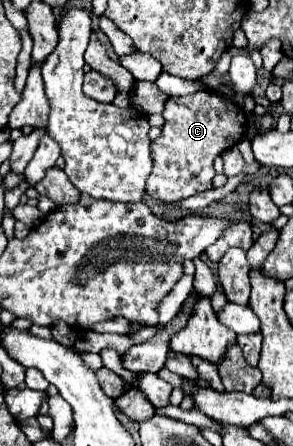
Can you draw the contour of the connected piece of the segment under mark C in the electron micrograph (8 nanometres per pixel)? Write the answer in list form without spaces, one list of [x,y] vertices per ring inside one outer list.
[[[197,91],[185,97],[169,97],[165,103],[165,125],[161,135],[151,141],[153,169],[145,193],[153,199],[171,203],[213,187],[213,161],[229,147],[237,145],[247,131],[247,115],[231,97]]]

